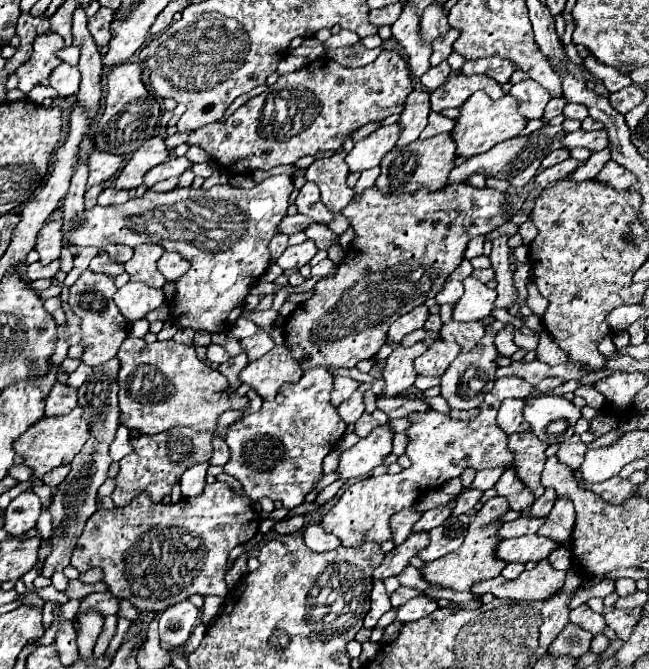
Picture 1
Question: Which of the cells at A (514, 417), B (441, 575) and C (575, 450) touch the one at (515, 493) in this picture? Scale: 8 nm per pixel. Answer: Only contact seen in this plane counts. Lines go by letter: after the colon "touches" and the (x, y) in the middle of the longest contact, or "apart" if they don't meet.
A: apart
B: touches (505, 500)
C: apart

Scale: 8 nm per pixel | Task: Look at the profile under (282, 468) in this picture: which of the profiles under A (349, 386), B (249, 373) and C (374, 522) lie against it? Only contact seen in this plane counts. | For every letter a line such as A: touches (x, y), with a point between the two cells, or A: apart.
A: touches (331, 393)
B: touches (281, 385)
C: apart

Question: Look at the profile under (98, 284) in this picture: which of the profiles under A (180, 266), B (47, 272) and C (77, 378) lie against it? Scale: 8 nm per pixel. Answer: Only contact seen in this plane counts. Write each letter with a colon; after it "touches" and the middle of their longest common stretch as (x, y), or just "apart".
A: apart
B: apart
C: touches (87, 364)

